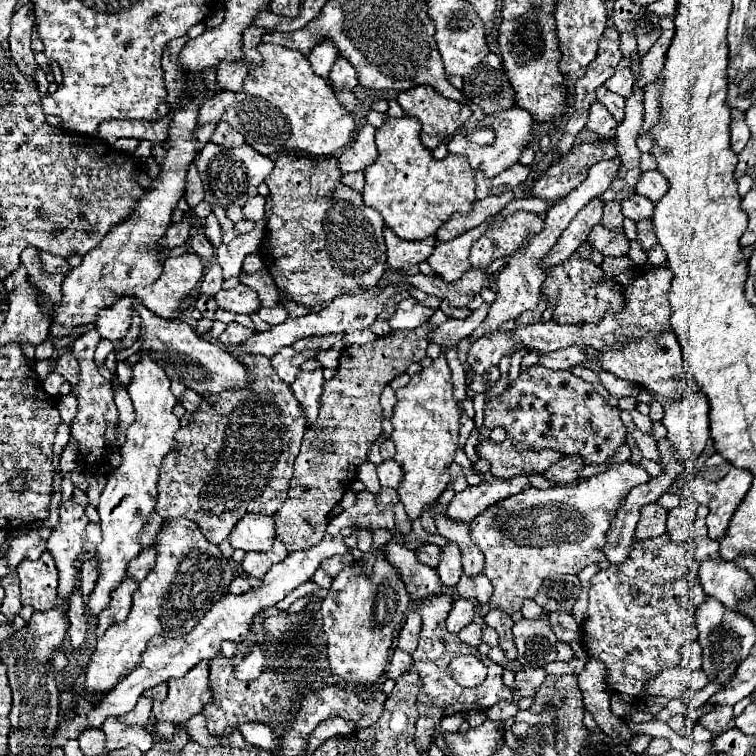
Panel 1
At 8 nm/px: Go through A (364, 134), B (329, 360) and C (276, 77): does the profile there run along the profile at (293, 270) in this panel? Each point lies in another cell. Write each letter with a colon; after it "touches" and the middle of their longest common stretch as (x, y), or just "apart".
A: touches (338, 166)
B: apart
C: touches (306, 153)

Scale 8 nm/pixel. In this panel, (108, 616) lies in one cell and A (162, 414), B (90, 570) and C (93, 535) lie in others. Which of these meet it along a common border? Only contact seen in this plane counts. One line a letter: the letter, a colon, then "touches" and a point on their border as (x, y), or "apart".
A: touches (111, 594)
B: apart
C: apart

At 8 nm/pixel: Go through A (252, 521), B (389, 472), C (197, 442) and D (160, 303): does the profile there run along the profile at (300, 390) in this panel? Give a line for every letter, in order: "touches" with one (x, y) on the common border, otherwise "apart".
A: apart
B: apart
C: touches (299, 403)
D: apart

